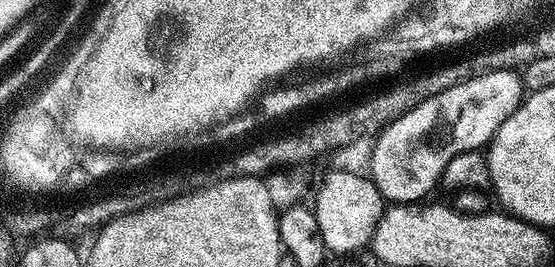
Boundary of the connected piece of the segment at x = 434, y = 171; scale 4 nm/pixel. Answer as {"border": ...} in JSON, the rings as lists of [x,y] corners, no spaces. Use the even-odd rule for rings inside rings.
{"border":[[[497,70],[459,82],[442,93],[419,102],[397,121],[391,122],[372,141],[368,175],[386,201],[412,204],[425,196],[445,175],[447,162],[455,154],[484,149],[493,136],[515,114],[523,99],[521,77],[516,71]]]}

